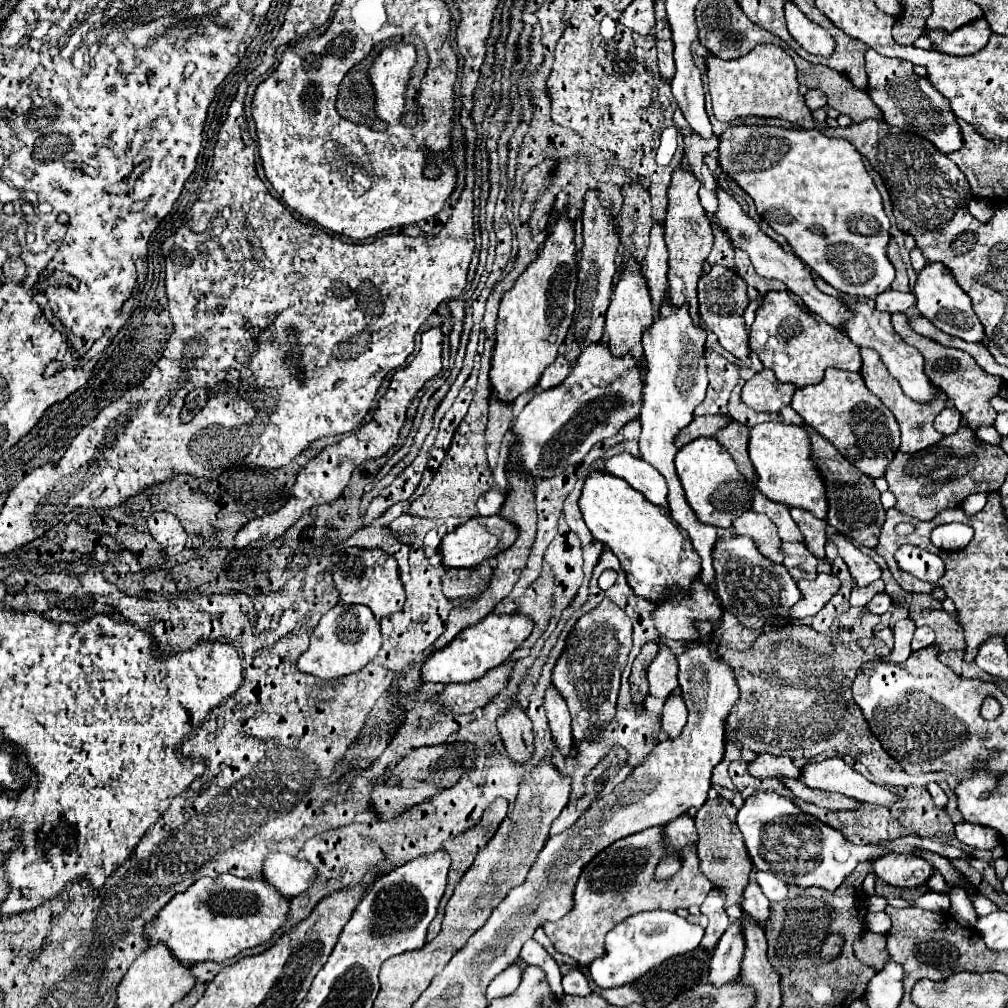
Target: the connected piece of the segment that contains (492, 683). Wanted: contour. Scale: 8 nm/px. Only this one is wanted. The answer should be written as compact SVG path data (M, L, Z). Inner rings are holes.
M505 663L487 671L477 681L451 683L439 695L439 705L451 707L455 713L473 713L475 709L485 707L495 695L499 695L505 689L511 677L511 671L513 671L513 665Z

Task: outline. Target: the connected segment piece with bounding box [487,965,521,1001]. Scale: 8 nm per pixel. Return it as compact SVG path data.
M511 965L491 981L491 985L487 987L487 999L489 1001L497 999L497 991L515 991L519 983L521 983L521 971L519 967Z

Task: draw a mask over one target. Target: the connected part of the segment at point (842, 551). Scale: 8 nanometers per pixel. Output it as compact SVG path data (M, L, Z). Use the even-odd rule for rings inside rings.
M829 531L827 541L831 541L837 547L839 557L847 563L847 567L859 587L867 587L869 583L873 583L875 579L881 577L881 567L869 555L865 555L861 549L857 549L847 537Z

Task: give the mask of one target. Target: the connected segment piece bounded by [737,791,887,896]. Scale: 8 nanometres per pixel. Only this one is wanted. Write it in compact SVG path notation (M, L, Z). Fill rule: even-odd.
M771 791L753 793L751 797L745 799L745 805L737 813L737 827L743 833L747 855L757 871L773 873L787 885L821 887L827 891L835 891L843 883L845 875L855 869L857 863L868 862L871 868L864 880L865 888L862 892L866 896L872 896L875 893L875 859L885 855L887 851L873 845L871 847L849 845L849 855L835 853L839 831L823 829L829 825L821 823L819 819L813 819L813 815L803 813L789 797L783 797Z

